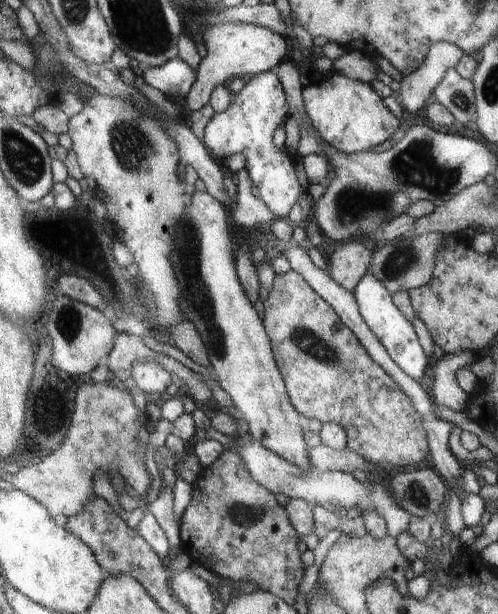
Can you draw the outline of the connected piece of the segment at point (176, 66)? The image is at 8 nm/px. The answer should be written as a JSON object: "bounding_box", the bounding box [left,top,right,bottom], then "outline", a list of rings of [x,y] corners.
{"bounding_box":[143,56,196,99],"outline":[[[179,56],[158,67],[149,67],[143,75],[144,82],[160,90],[168,99],[187,96],[196,77]]]}

